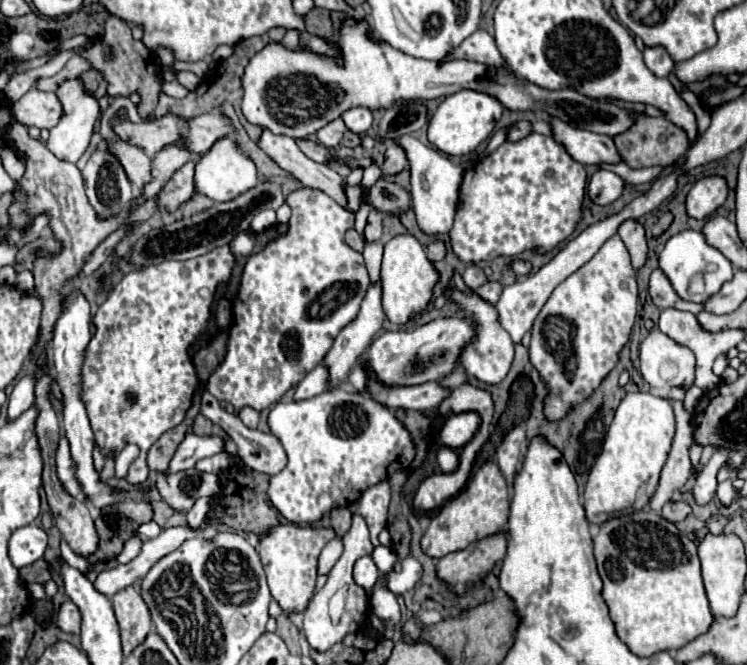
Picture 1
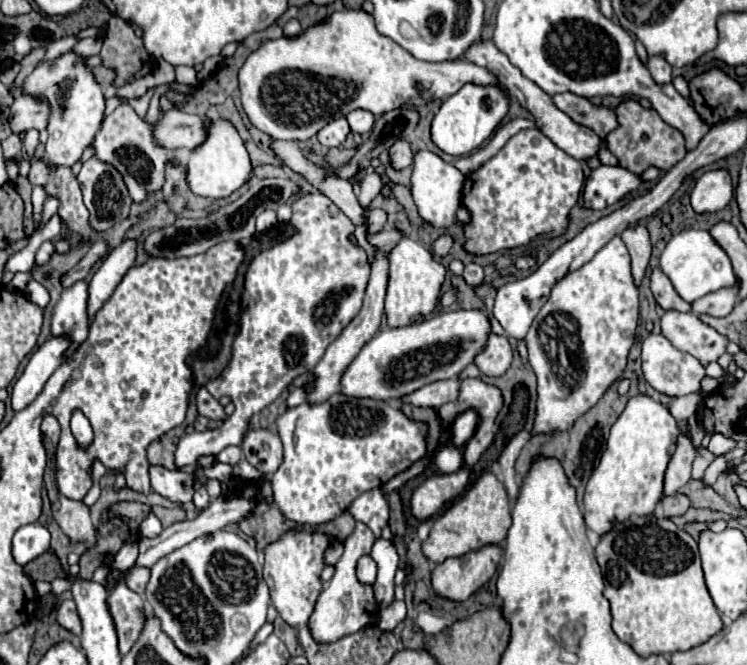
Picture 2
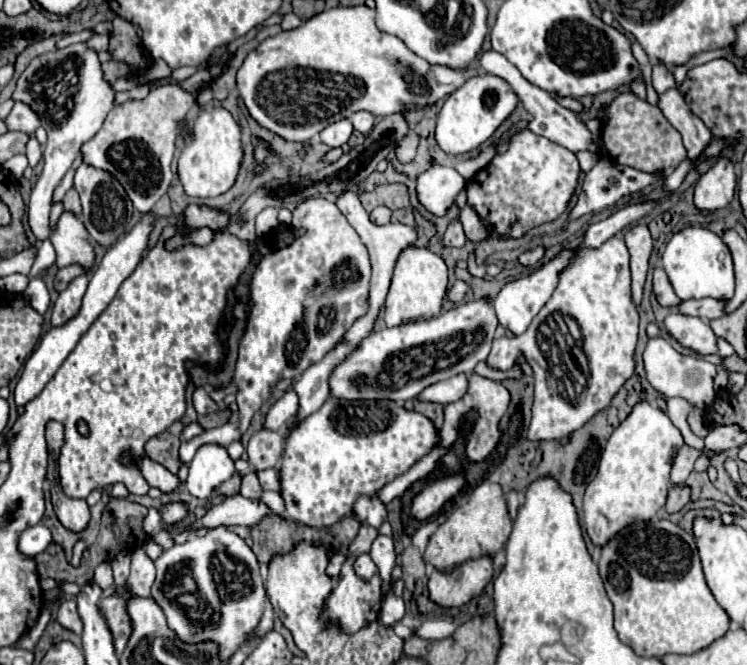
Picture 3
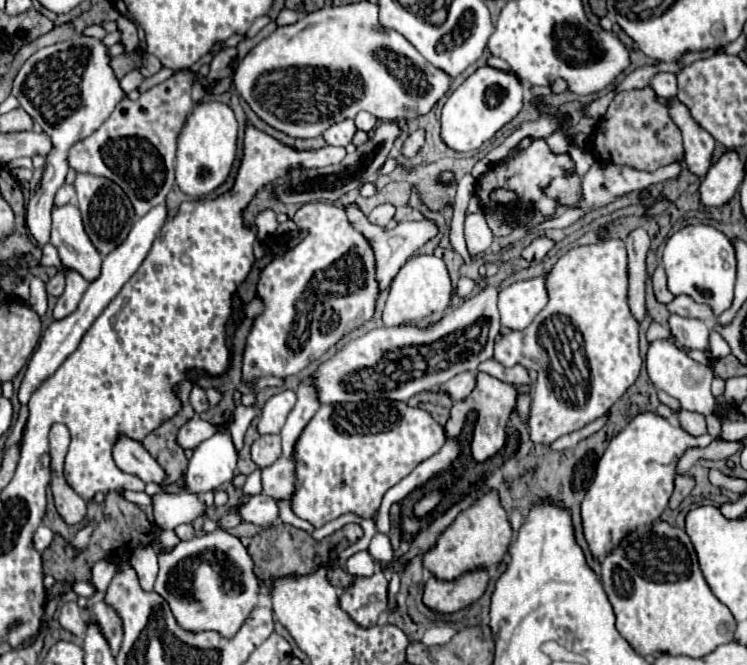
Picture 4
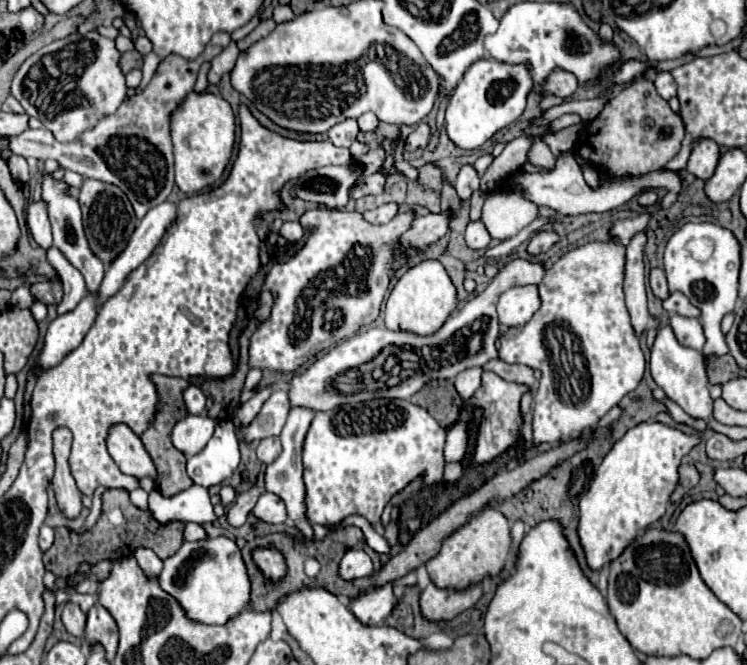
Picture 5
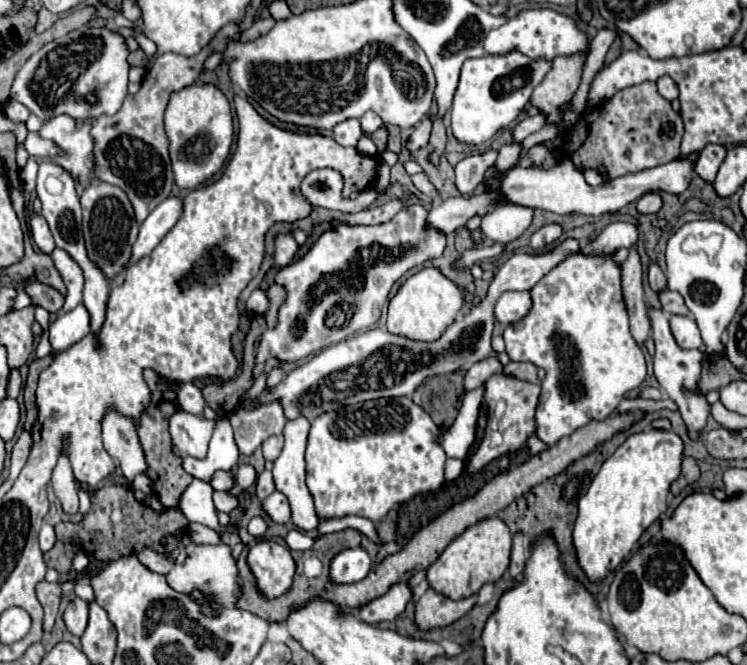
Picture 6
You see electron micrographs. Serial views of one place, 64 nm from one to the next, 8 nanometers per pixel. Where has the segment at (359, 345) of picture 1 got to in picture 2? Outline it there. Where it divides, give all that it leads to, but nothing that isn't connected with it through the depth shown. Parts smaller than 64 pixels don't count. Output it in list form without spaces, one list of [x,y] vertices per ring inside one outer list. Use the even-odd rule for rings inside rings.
[[[382,230],[378,234],[368,234],[368,240],[378,248],[378,256],[372,264],[372,276],[370,276],[368,288],[366,288],[362,310],[342,330],[342,334],[328,346],[322,360],[312,370],[312,374],[316,374],[316,380],[314,380],[314,384],[308,386],[308,402],[324,402],[328,396],[340,392],[340,380],[342,380],[346,366],[350,366],[350,362],[356,358],[356,354],[362,350],[362,346],[378,332],[380,322],[382,322],[382,314],[384,314],[384,296],[386,296],[386,284],[388,284],[388,258],[386,258],[386,254],[398,244],[400,238],[402,238],[402,234],[398,230]]]

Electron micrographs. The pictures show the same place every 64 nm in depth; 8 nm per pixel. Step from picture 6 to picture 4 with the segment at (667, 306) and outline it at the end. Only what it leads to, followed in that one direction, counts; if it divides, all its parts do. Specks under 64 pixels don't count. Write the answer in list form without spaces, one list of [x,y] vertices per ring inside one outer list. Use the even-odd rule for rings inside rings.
[[[676,296],[670,304],[668,310],[672,314],[680,314],[680,316],[688,316],[688,318],[700,318],[700,320],[714,320],[714,312],[710,310],[710,306],[706,304],[698,304],[694,302],[690,296]]]

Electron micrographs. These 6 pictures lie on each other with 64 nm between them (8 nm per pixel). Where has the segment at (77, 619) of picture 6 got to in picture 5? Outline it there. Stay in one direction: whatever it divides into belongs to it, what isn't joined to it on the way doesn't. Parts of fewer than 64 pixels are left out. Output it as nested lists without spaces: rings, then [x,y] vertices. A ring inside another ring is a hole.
[[[66,602],[64,610],[62,610],[62,624],[70,634],[82,638],[84,636],[84,628],[86,628],[86,614],[80,610],[78,604]]]

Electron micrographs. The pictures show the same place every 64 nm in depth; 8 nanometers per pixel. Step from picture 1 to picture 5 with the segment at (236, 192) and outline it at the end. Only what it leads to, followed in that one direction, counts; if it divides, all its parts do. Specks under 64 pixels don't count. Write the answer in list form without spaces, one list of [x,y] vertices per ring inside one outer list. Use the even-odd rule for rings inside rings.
[[[190,92],[184,106],[172,116],[172,140],[176,156],[176,184],[184,194],[198,194],[218,182],[232,158],[236,122],[230,104],[214,94]]]

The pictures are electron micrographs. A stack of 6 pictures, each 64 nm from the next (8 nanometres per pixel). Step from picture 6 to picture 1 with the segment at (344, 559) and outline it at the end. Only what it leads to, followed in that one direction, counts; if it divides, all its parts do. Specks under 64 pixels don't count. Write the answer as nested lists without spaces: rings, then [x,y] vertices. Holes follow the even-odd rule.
[[[362,556],[354,564],[354,582],[362,586],[366,592],[372,590],[372,586],[378,580],[378,568],[370,556]]]

